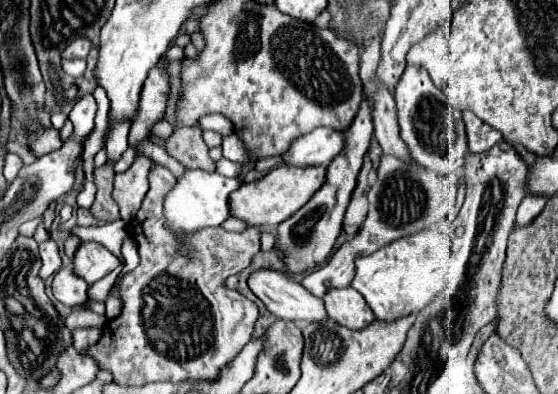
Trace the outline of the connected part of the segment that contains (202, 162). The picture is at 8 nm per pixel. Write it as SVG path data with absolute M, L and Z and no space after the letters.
M181 127L175 131L173 137L167 141L159 141L165 151L175 157L179 163L185 165L185 169L203 169L203 171L215 171L215 161L209 157L209 149L205 141L201 139L199 127Z

